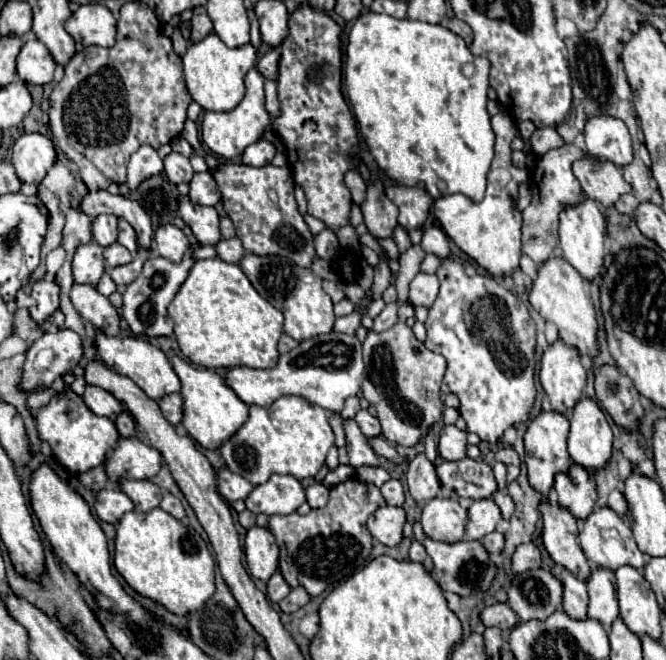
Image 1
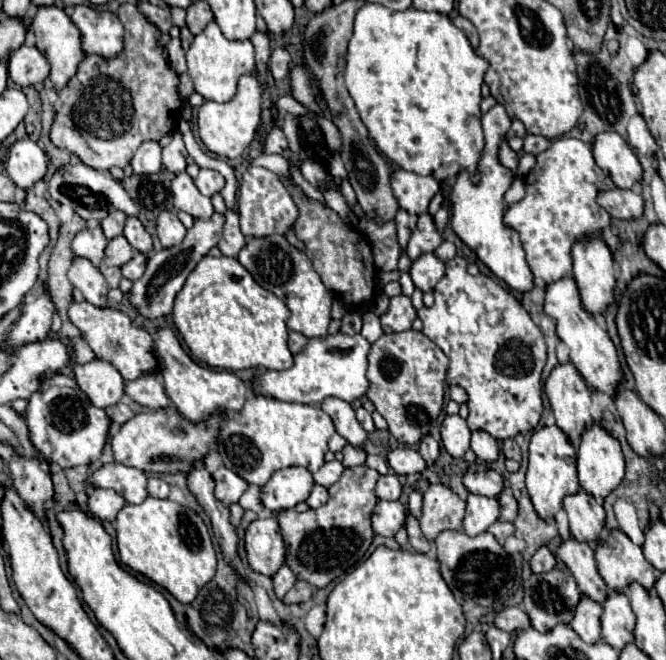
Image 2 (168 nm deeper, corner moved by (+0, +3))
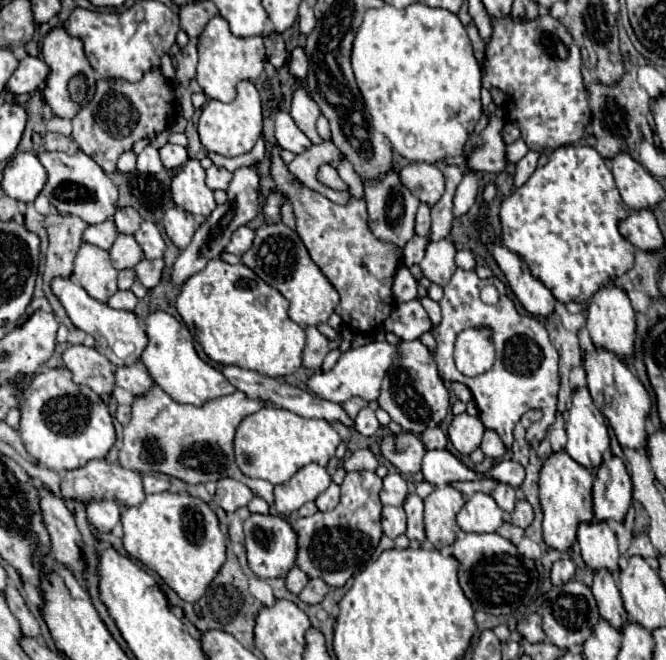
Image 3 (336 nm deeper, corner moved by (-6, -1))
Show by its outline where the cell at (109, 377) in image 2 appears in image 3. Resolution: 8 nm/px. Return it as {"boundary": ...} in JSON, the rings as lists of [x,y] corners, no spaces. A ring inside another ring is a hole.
{"boundary":[[[70,346],[62,354],[66,368],[74,374],[74,382],[88,386],[102,398],[112,396],[114,382],[114,366],[104,358],[96,348],[86,346]]]}

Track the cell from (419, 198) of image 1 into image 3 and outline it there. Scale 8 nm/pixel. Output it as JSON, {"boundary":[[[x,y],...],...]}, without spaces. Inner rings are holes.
{"boundary":[[[424,162],[404,166],[400,170],[400,180],[412,192],[412,196],[428,206],[434,206],[444,194],[444,176],[440,168]]]}

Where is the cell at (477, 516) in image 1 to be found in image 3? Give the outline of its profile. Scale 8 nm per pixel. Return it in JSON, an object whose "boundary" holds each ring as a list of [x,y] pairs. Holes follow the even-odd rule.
{"boundary":[[[476,492],[458,512],[456,522],[464,532],[474,534],[496,532],[504,522],[504,510],[498,508],[498,504],[490,494]]]}

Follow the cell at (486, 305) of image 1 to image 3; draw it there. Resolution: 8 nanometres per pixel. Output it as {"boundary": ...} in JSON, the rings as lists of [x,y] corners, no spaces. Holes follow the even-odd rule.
{"boundary":[[[458,268],[448,286],[444,288],[444,298],[440,300],[442,320],[430,332],[438,344],[436,362],[442,380],[466,384],[474,396],[474,402],[478,406],[478,418],[482,420],[484,428],[498,432],[504,446],[511,448],[514,442],[512,430],[528,410],[538,408],[542,414],[556,414],[556,398],[560,388],[558,352],[550,344],[544,324],[530,314],[520,314],[514,302],[508,298],[506,286],[502,282],[496,280],[496,288],[500,292],[498,304],[496,306],[484,304],[478,296],[480,278],[476,276],[476,272]],[[468,328],[488,328],[490,342],[494,344],[496,350],[494,366],[488,372],[474,378],[458,372],[452,358],[456,336]]]}

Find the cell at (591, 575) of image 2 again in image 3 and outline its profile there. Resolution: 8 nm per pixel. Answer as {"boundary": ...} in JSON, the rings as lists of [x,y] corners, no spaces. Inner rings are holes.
{"boundary":[[[606,568],[594,570],[594,578],[592,578],[590,588],[592,588],[592,594],[598,602],[600,616],[604,620],[612,622],[612,626],[616,626],[620,630],[620,626],[624,626],[624,622],[628,622],[628,614],[622,606],[622,598],[616,588],[612,572],[608,572]]]}

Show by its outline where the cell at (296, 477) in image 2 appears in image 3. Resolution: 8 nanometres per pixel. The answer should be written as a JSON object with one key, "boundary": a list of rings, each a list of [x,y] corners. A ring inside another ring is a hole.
{"boundary":[[[318,464],[300,468],[288,482],[274,486],[276,512],[284,516],[296,512],[302,504],[316,500],[330,486],[330,482],[328,470]]]}

